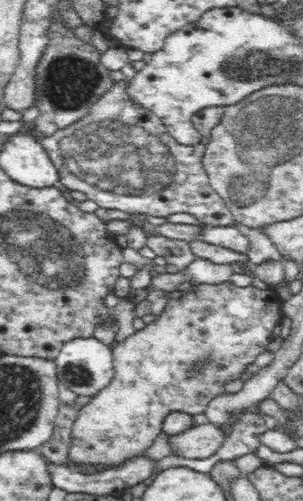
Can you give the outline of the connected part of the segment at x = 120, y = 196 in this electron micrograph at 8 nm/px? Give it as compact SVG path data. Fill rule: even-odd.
M130 79L111 82L105 93L94 103L90 112L73 125L56 130L51 136L42 135L35 130L27 132L38 140L48 153L48 157L57 167L59 184L70 191L80 191L102 208L116 208L131 214L150 216L170 216L180 212L193 214L204 226L233 225L233 214L227 204L212 189L208 175L202 165L202 156L211 136L211 130L222 120L227 111L225 106L206 106L193 114L191 118L193 132L200 134L200 142L194 146L180 144L167 130L159 116L151 110L139 106L127 94Z

